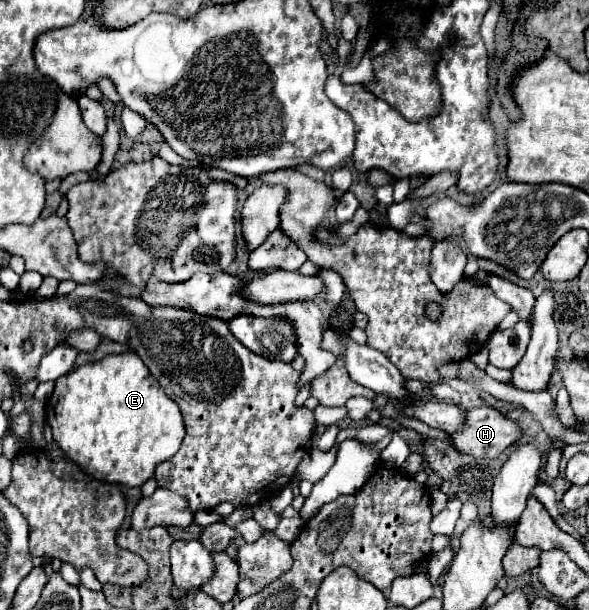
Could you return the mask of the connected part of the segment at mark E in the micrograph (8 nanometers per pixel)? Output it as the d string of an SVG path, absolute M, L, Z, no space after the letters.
M111 353L55 381L45 419L61 451L93 479L141 487L155 467L173 457L185 437L181 411L161 389L137 353Z

